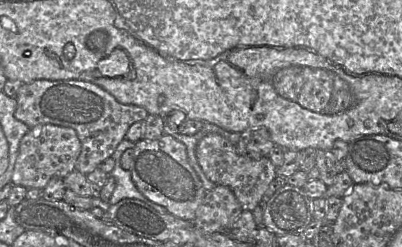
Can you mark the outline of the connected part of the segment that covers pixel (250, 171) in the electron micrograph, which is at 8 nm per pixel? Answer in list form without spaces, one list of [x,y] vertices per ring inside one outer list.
[[[216,133],[208,134],[198,142],[196,157],[209,181],[230,188],[243,211],[252,212],[256,208],[277,176],[276,167],[268,157],[253,159],[239,155],[235,145]]]

